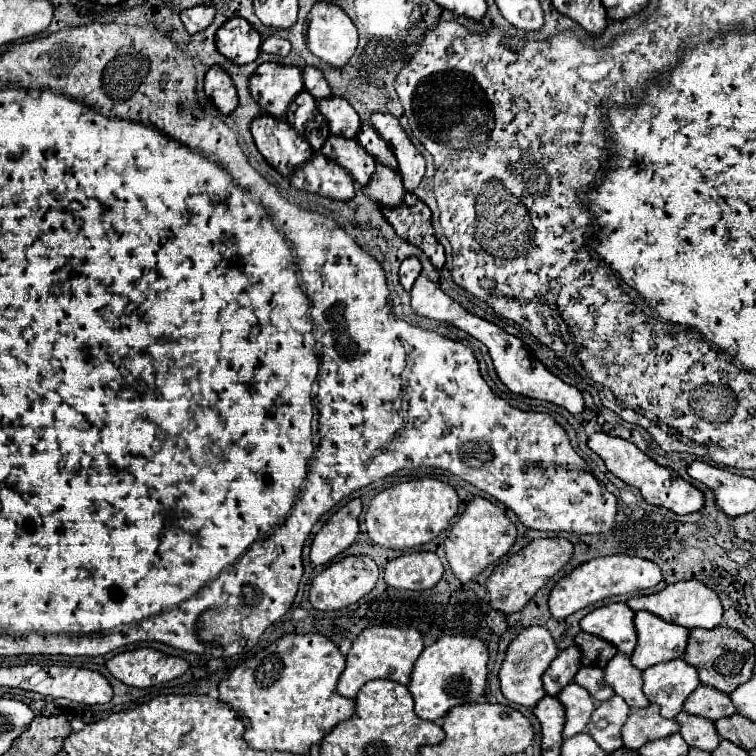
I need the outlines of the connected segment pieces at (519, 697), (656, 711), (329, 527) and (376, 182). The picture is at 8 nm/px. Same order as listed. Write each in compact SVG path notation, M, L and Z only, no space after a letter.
M530 626L524 628L508 646L504 662L500 666L498 672L498 680L500 680L500 690L504 694L506 700L520 704L520 706L528 706L534 708L544 696L544 688L542 688L542 674L546 672L546 668L550 666L550 662L558 656L558 648L550 636L550 632L544 626Z
M650 704L642 710L632 710L628 720L622 726L622 742L630 750L638 750L650 740L666 738L670 734L676 734L680 730L680 724L676 720L666 720L660 716L660 708L656 704Z
M354 498L326 520L326 524L314 536L310 548L312 564L316 566L328 564L334 556L344 552L354 542L354 538L358 536L360 512L362 512L362 504L358 498Z
M376 164L376 172L372 174L368 186L364 186L364 192L382 206L400 204L402 196L406 194L398 170L392 170L384 164Z

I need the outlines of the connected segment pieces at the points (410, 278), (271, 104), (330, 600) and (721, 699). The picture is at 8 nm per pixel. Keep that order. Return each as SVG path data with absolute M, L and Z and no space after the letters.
M410 256L410 258L406 258L402 262L402 266L400 266L400 284L404 286L404 290L410 292L414 280L420 276L420 270L422 270L420 268L420 260L414 258L414 256Z
M264 62L250 78L250 92L264 114L280 118L288 104L304 90L302 72L296 66Z
M346 556L324 568L310 586L310 602L316 610L340 610L368 594L378 580L378 566L370 556Z
M700 684L686 700L684 704L684 712L688 714L696 714L696 716L702 716L702 718L708 718L708 720L720 720L720 718L726 718L726 716L732 716L736 714L736 708L730 700L728 694L712 688L712 686L704 686Z

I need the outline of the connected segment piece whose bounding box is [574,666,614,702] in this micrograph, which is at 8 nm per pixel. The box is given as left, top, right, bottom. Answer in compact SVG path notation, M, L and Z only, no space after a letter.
M582 666L576 676L574 676L574 682L582 688L586 688L590 692L590 696L598 702L604 702L608 700L614 692L604 684L604 672L602 668L596 668L596 666Z

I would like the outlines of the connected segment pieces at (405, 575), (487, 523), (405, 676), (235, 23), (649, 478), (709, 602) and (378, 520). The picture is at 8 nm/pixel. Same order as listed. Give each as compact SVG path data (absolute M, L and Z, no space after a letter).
M412 552L388 562L384 568L384 580L392 588L428 590L438 584L442 572L442 562L434 552Z
M472 498L466 510L462 512L460 520L448 532L444 540L444 552L456 578L460 582L468 582L476 578L488 564L502 558L510 550L514 540L516 540L516 526L504 514L504 510L486 498Z
M370 626L366 628L354 642L350 652L346 654L346 670L338 680L338 692L346 698L354 698L358 690L372 678L386 678L398 684L410 682L410 672L414 668L416 658L424 648L424 640L420 632L412 626Z
M244 18L226 20L216 32L218 50L234 64L254 62L260 54L262 36Z
M596 432L588 438L588 448L592 452L596 452L606 468L618 476L624 484L630 484L634 488L640 490L642 498L648 502L648 504L654 504L654 506L662 506L674 514L690 514L690 512L696 512L702 508L704 504L704 496L700 490L696 490L692 484L688 484L686 480L682 480L674 470L670 468L664 468L660 464L656 464L654 460L650 460L642 450L636 448L636 444L628 442L628 440L622 440L622 438L614 438L614 436L608 436L608 434L602 434L602 432Z
M680 580L676 584L670 584L666 586L662 592L654 592L654 594L646 594L646 596L636 596L636 598L630 598L628 602L628 608L638 612L638 610L646 610L654 616L660 616L662 620L666 622L672 622L672 624L678 624L678 626L684 626L684 628L716 628L720 626L720 620L722 620L722 604L720 604L720 598L716 596L714 590L710 590L708 586L704 586L702 582L698 580Z
M418 478L400 482L392 488L378 492L370 500L364 520L368 536L376 544L392 550L408 550L434 540L440 532L448 528L456 512L458 512L458 494L452 486L434 478Z

